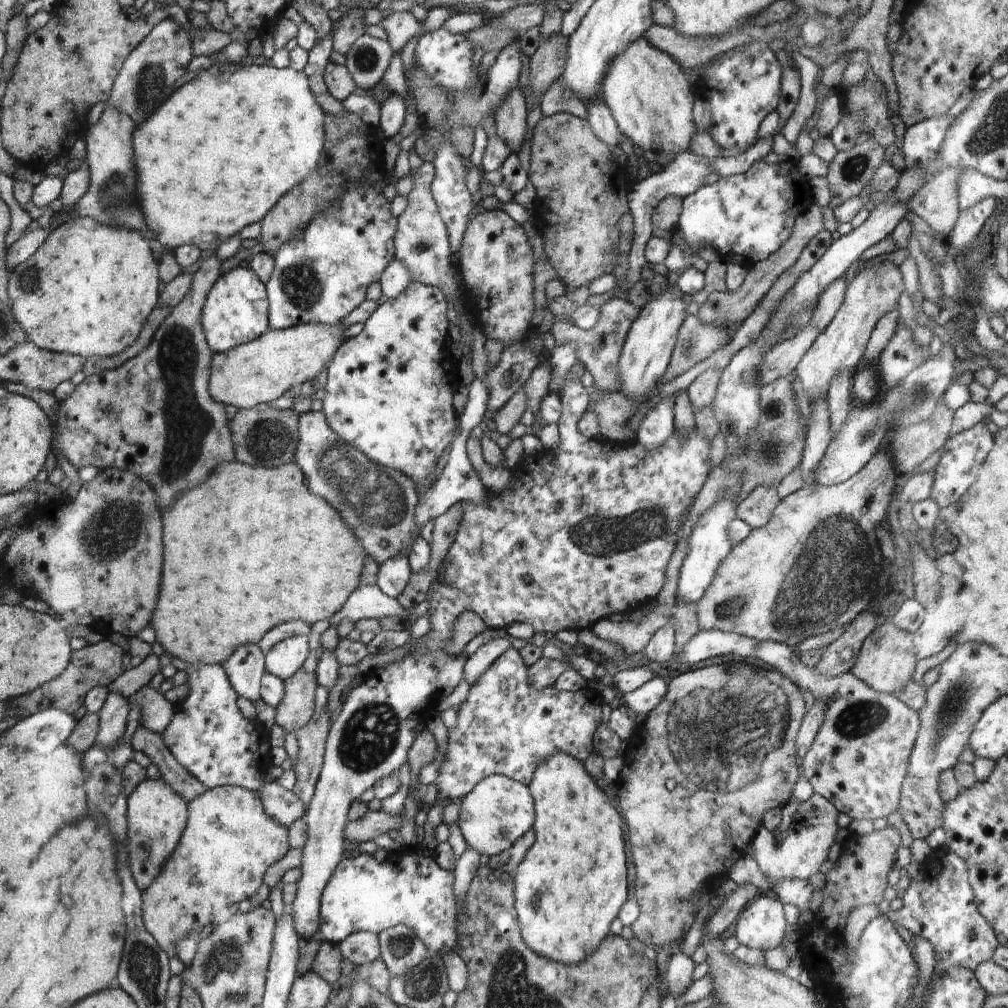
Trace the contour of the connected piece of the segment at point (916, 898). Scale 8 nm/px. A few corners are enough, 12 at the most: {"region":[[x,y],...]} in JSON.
{"region":[[942,846],[885,916],[946,974],[993,958],[968,867]]}

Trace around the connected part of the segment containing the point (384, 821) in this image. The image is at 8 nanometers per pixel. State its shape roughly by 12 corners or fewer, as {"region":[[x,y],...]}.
{"region":[[382,810],[368,811],[348,822],[346,845],[374,840],[398,830],[403,818]]}

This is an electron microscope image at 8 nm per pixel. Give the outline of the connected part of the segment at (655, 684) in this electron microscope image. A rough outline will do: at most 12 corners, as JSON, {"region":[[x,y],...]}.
{"region":[[653,677],[622,696],[633,716],[650,715],[669,693],[662,678]]}

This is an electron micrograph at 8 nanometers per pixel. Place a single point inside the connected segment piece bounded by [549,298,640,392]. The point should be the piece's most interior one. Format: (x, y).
(599, 349)

